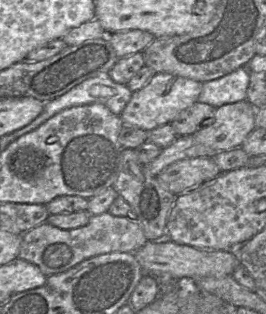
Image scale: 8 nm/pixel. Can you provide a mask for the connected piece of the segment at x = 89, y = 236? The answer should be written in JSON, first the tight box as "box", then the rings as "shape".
{"box":[18,212,147,276],"shape":[[[106,212],[91,216],[87,225],[76,229],[64,230],[47,222],[32,228],[22,235],[18,257],[38,266],[46,276],[51,276],[101,254],[134,253],[147,241],[141,225],[133,217],[113,216]]]}

